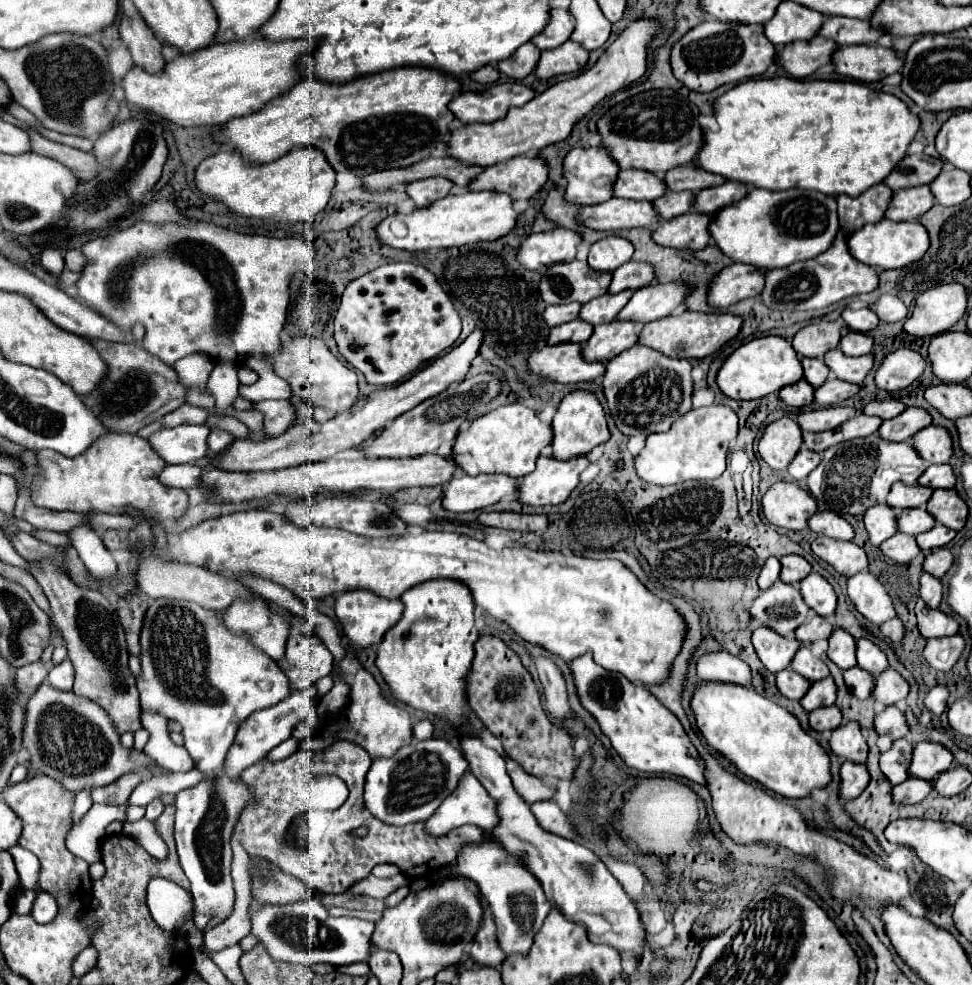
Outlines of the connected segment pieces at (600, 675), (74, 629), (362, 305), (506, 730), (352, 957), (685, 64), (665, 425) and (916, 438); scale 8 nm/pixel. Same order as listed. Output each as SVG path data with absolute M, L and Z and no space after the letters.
M591 656L575 658L569 662L569 670L573 674L581 706L597 720L601 732L609 738L611 746L629 768L651 774L675 774L697 784L705 784L703 760L681 728L677 716L657 702L643 684L633 684L619 672L603 670Z
M29 564L29 572L51 602L53 626L61 634L67 656L75 666L73 692L97 702L111 716L119 734L139 730L139 692L135 688L135 676L129 670L125 634L113 604L101 592L73 584L67 572L59 572L55 564Z
M409 262L387 264L353 280L343 292L333 324L339 354L355 370L363 372L367 384L373 386L395 386L397 382L403 382L413 372L449 350L461 334L461 318L437 278L427 268Z
M481 636L475 644L475 660L469 676L469 704L485 728L497 736L507 756L517 760L533 776L571 780L577 762L573 760L571 736L553 724L541 708L541 694L519 656L499 638Z
M305 898L295 904L261 904L251 912L251 932L259 938L271 958L287 964L311 966L327 962L335 966L365 962L371 950L375 924L353 916L331 916L317 898Z
M705 20L691 28L671 48L673 76L695 92L713 92L731 82L761 76L775 62L775 46L763 36L763 26Z
M635 344L607 362L603 374L603 394L609 406L609 414L623 434L635 436L667 432L679 416L691 410L691 364L689 360L669 358L661 352Z
M927 426L913 434L911 446L927 464L947 464L953 454L951 436L941 426Z

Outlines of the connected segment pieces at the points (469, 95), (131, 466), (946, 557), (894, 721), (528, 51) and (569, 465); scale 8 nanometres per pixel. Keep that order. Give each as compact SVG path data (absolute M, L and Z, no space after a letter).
M493 84L485 92L461 92L457 94L449 110L459 118L463 124L475 122L493 122L507 114L511 106L527 104L535 92L523 84Z
M109 432L75 458L65 458L53 450L37 450L35 456L39 466L31 490L35 506L81 514L87 514L89 510L119 514L121 508L135 506L145 514L145 518L157 518L161 522L177 520L187 510L187 492L181 488L167 488L157 480L165 462L151 450L147 440L137 434Z
M947 548L933 550L933 552L925 558L925 562L923 562L923 572L931 574L931 576L935 576L935 578L941 578L941 576L949 570L951 562L953 562L953 556L951 556L951 552L949 552Z
M887 706L883 712L879 712L873 720L873 726L879 736L889 736L891 740L899 740L909 732L903 712L899 712L895 706Z
M527 42L513 56L509 56L507 60L501 60L497 64L497 68L505 76L521 80L521 78L525 78L527 74L531 74L535 70L535 66L539 62L539 54L541 54L541 50L535 48L535 44Z
M539 456L537 458L537 468L527 474L525 478L519 478L519 486L517 486L517 496L521 504L529 504L529 506L547 506L547 504L561 504L567 500L567 496L571 494L571 490L579 484L579 474L589 466L585 456L579 458L571 458L567 462L559 462L553 460L551 456Z

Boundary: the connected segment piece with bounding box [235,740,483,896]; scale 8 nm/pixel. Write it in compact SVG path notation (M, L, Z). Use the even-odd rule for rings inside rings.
M339 740L327 752L317 756L297 750L285 760L261 760L251 768L245 768L241 772L241 780L253 788L257 806L247 808L235 826L239 844L247 850L249 856L265 858L267 862L279 866L283 872L299 878L309 894L323 896L347 892L353 884L367 878L373 866L383 862L399 866L407 878L433 874L441 866L455 862L455 856L463 844L479 844L483 840L483 832L475 826L459 826L447 836L433 838L423 832L421 822L401 828L391 828L381 822L383 828L369 828L367 836L363 838L351 836L347 830L369 826L375 820L363 804L363 782L369 766L371 758L363 748ZM323 764L327 764L329 774L323 772ZM313 776L339 776L349 788L349 798L345 804L335 812L306 812L309 806L309 782Z

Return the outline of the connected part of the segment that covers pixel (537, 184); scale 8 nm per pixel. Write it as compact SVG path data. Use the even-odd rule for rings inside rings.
M517 156L507 162L499 162L485 168L483 174L475 176L475 180L467 184L467 190L507 192L513 200L527 200L533 198L545 182L547 182L545 160Z

